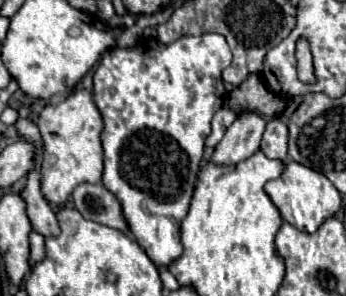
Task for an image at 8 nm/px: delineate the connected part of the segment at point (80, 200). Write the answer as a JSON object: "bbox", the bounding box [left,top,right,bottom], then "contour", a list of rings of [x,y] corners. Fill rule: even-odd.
{"bbox":[73,184,127,232],"contour":[[[79,184],[73,190],[73,202],[85,220],[93,220],[123,232],[127,230],[117,198],[105,190],[103,184]]]}

